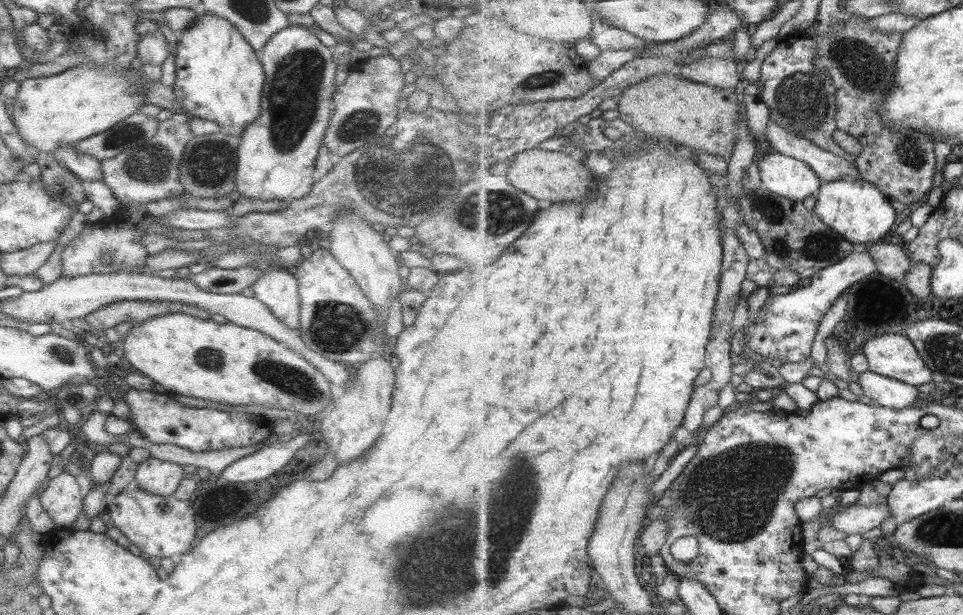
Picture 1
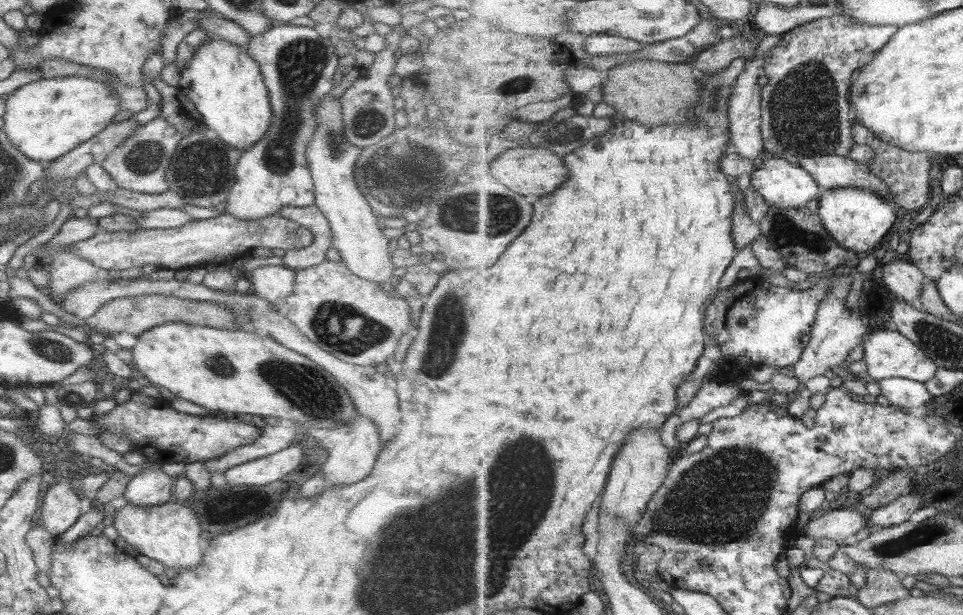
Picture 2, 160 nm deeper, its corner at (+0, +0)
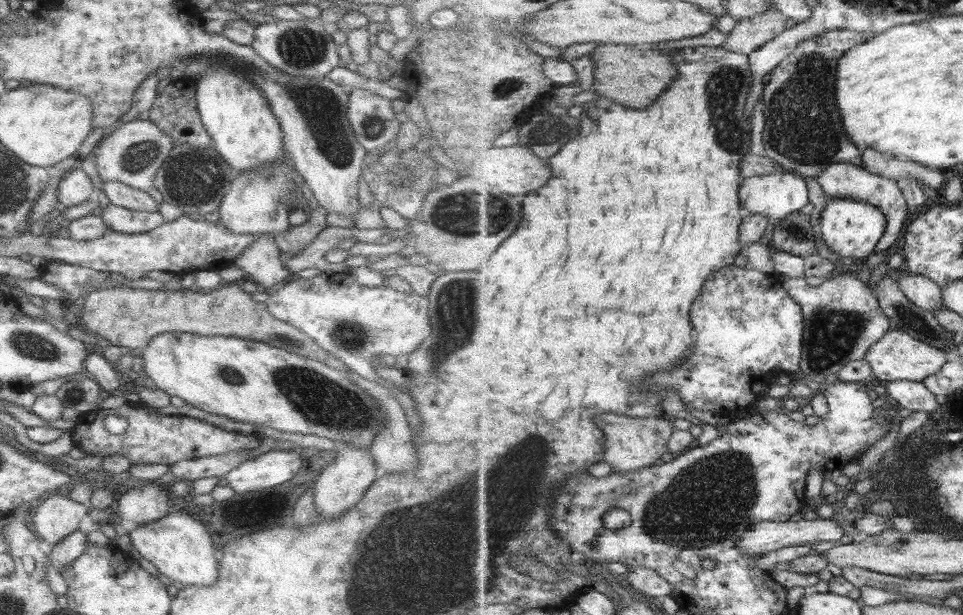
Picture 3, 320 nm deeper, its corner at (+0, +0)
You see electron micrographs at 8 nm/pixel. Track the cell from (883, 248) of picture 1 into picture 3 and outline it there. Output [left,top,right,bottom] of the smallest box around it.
[898,271,946,314]

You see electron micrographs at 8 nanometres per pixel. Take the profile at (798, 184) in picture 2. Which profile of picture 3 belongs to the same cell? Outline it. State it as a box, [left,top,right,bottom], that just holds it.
[739,168,810,222]

